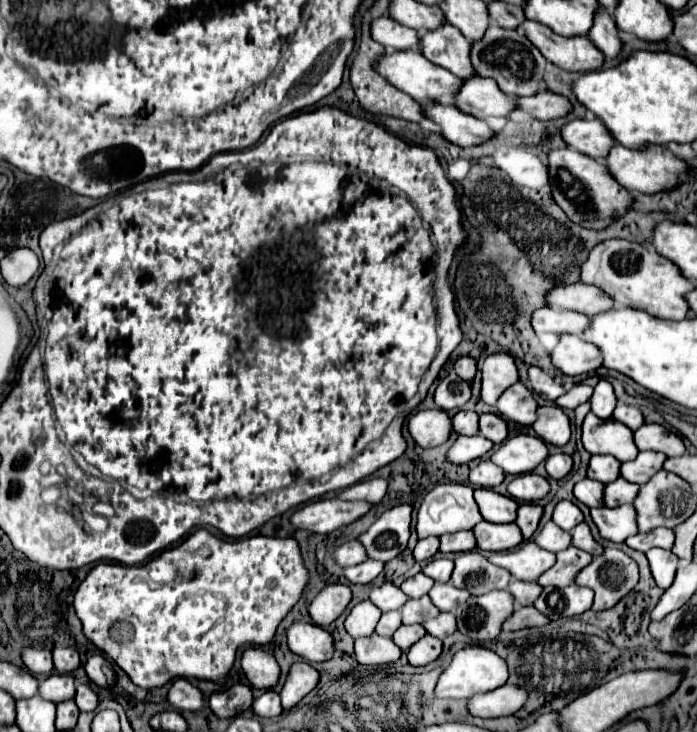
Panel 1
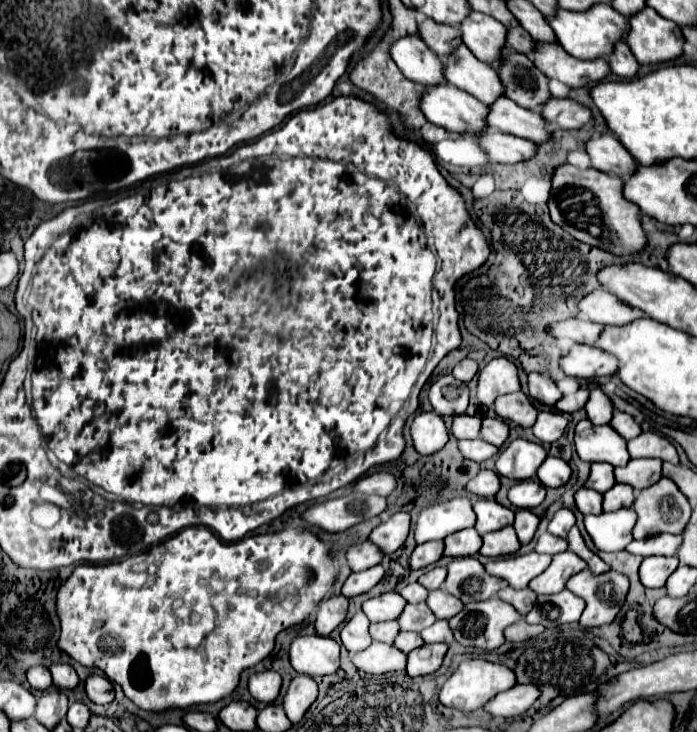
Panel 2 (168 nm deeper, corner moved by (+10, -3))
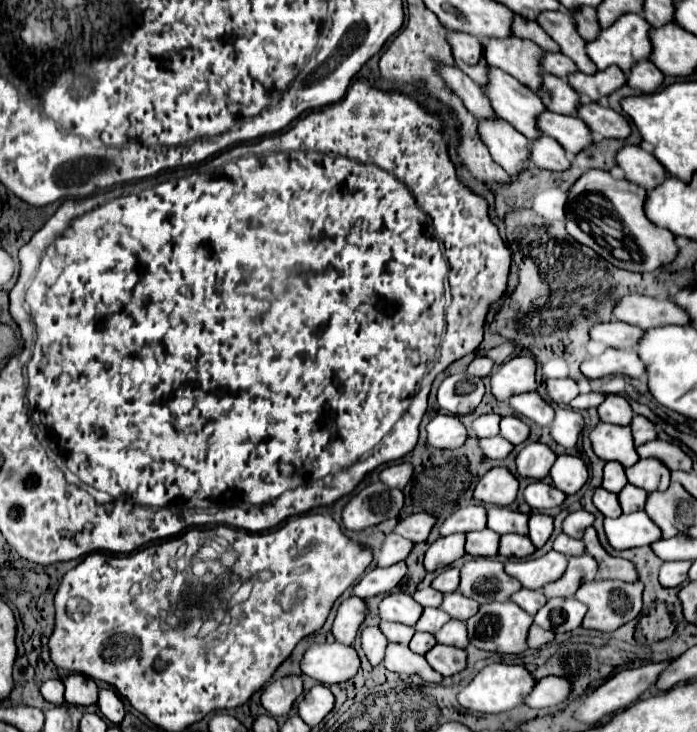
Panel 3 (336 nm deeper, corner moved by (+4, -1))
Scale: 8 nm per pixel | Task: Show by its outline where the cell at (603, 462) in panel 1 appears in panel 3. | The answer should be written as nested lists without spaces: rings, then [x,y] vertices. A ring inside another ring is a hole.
[[[606,462],[602,488],[618,494],[626,484],[628,484],[628,480],[626,480],[626,474],[624,474],[624,466],[620,462]]]

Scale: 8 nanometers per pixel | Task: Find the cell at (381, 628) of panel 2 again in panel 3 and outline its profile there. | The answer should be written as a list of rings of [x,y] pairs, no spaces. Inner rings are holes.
[[[380,622],[380,630],[390,642],[400,642],[400,644],[408,644],[416,632],[410,626],[402,626],[402,624],[394,624],[394,622]]]

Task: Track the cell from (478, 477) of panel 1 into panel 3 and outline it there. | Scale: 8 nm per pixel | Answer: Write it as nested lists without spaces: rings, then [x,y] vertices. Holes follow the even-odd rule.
[[[508,468],[488,470],[474,490],[476,500],[494,506],[510,506],[516,500],[516,496],[518,496],[518,480]]]

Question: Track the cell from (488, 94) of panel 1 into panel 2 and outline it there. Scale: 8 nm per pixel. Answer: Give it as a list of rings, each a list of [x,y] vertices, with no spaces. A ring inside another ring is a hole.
[[[498,96],[488,106],[488,116],[484,118],[484,122],[488,130],[494,130],[494,132],[500,130],[506,134],[514,134],[514,136],[538,142],[538,144],[550,140],[550,134],[552,134],[538,112],[520,108],[506,96]]]

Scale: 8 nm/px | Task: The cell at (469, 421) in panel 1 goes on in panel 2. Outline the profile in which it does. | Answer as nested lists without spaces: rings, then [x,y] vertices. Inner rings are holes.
[[[468,414],[454,416],[452,434],[458,440],[462,440],[462,438],[478,438],[480,436],[480,418],[478,416],[468,416]]]

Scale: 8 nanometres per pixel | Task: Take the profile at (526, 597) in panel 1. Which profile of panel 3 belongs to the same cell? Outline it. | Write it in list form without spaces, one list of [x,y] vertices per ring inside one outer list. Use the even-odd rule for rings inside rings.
[[[522,588],[518,594],[514,594],[512,602],[516,602],[522,610],[526,610],[530,616],[534,616],[544,604],[546,604],[546,596],[542,594],[542,590],[526,590]]]

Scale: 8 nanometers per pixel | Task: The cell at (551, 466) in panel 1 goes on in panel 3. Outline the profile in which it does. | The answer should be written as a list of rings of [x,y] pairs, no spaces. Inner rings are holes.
[[[558,456],[552,470],[552,482],[558,490],[566,494],[576,494],[588,480],[588,468],[578,456]]]

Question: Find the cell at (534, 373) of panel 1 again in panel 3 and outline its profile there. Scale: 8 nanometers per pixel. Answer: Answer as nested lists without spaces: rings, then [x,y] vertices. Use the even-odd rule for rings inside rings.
[[[562,378],[562,380],[548,380],[546,382],[546,388],[548,388],[548,396],[558,402],[558,404],[570,404],[570,400],[574,400],[580,390],[578,390],[578,384],[576,380],[572,378]]]

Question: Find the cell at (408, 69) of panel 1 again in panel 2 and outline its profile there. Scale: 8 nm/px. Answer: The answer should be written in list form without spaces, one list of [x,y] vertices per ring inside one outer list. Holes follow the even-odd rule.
[[[448,82],[416,86],[416,90],[420,92],[420,110],[432,124],[444,126],[458,134],[480,132],[480,128],[486,128],[486,104],[468,96],[468,92],[454,88]]]

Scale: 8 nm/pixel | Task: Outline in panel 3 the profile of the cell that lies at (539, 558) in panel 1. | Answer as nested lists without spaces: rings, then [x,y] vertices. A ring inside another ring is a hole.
[[[550,550],[542,558],[528,558],[528,560],[508,560],[506,574],[516,578],[528,590],[540,590],[546,584],[558,580],[568,566],[568,558]]]

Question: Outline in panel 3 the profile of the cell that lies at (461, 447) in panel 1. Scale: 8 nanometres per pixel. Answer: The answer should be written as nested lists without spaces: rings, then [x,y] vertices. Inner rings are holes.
[[[494,436],[494,438],[484,438],[480,440],[480,446],[482,446],[482,452],[488,456],[488,458],[506,458],[512,450],[514,450],[514,444],[510,444],[508,440],[504,440],[502,436]]]

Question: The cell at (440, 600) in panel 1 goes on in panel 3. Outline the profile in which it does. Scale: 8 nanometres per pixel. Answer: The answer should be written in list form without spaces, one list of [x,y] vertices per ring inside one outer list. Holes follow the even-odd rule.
[[[460,592],[446,594],[444,602],[442,602],[442,610],[456,620],[468,620],[470,616],[474,616],[478,612],[478,608],[480,608],[480,604],[476,600],[470,600],[470,598],[462,596]]]

